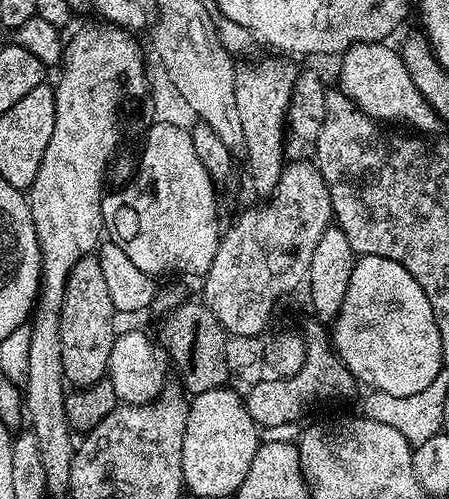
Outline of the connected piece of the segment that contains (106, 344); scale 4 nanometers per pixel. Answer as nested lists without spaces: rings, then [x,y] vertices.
[[[83,256],[70,271],[59,316],[63,378],[72,389],[89,388],[107,376],[109,354],[117,335],[115,319],[117,313],[98,257]]]

